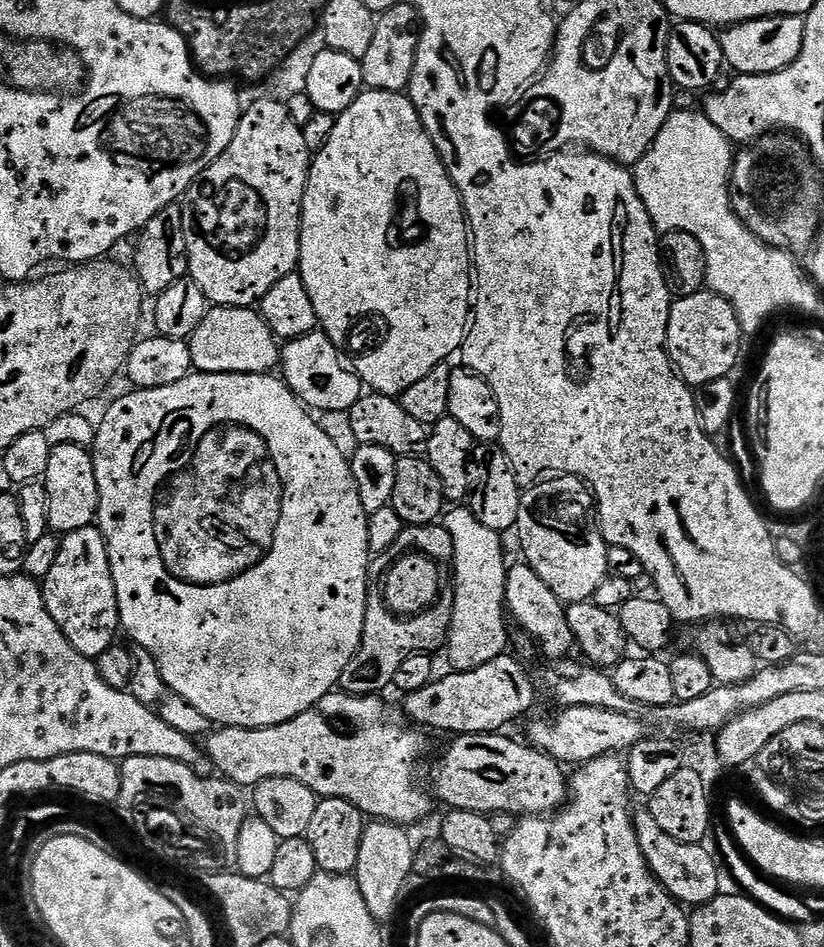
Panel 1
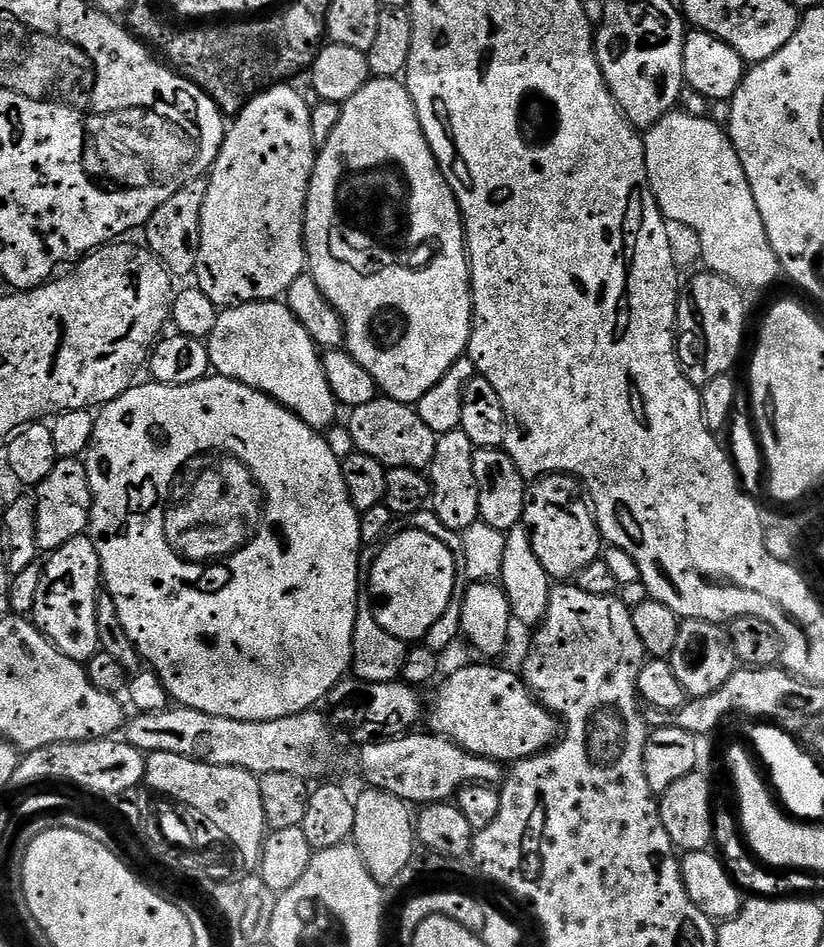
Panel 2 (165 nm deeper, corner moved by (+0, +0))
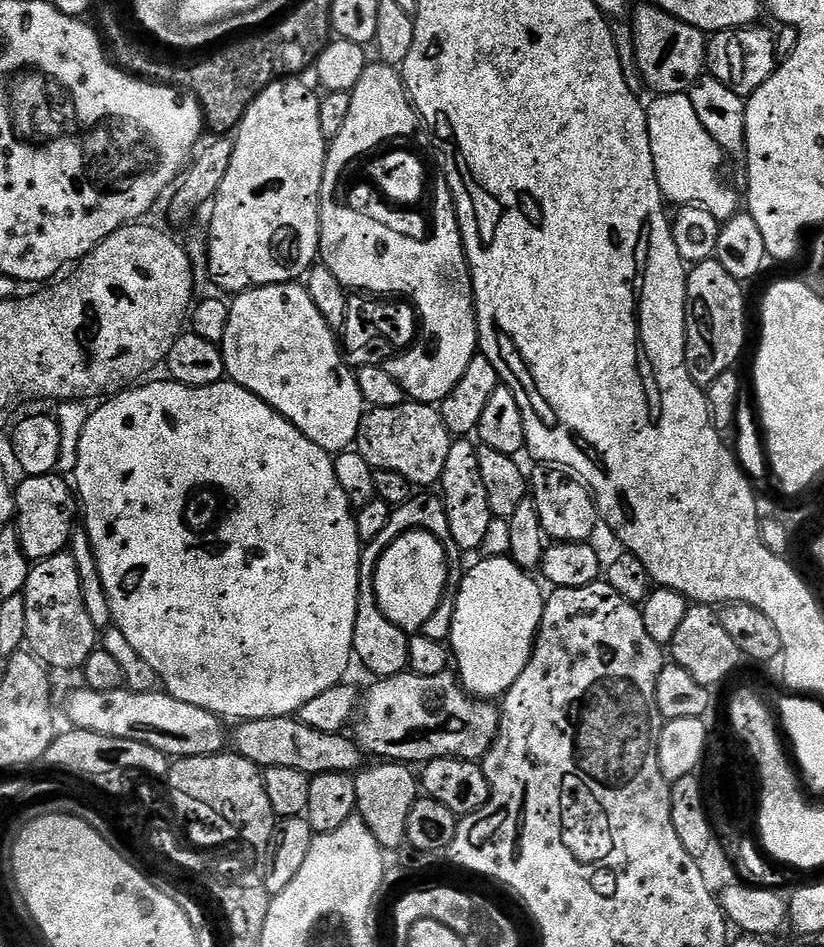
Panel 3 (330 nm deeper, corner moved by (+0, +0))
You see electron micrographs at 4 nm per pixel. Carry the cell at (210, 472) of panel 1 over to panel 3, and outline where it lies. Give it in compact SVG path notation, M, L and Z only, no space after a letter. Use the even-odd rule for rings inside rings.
M163 379L153 384L141 383L105 399L101 403L105 404L85 419L74 461L74 488L82 505L82 524L84 520L88 540L92 543L92 556L96 559L96 572L116 619L113 620L115 627L120 628L130 646L158 673L159 683L169 696L190 702L190 706L198 706L225 721L295 717L306 702L341 683L347 677L344 675L348 667L354 664L352 643L362 595L362 541L356 529L354 505L338 482L333 457L310 442L310 438L301 434L287 418L278 415L265 400L231 382L191 388Z

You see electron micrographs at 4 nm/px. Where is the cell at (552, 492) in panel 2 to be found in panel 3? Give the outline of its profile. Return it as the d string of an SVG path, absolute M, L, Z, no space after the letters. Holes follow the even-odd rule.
M537 463L536 469L530 472L530 496L536 501L538 518L541 522L543 535L552 542L563 542L565 544L579 544L591 541L596 532L596 524L601 523L600 513L596 511L596 499L588 485L575 476L569 468L559 468L556 464Z

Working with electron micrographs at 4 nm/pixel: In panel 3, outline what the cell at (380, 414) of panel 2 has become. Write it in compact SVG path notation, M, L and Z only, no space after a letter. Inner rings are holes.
M405 402L393 408L372 408L360 423L354 448L372 469L394 470L413 486L420 486L439 481L453 443L439 407Z

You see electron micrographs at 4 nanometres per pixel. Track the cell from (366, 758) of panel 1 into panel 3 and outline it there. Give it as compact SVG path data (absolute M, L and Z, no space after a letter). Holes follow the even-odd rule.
M87 686L81 689L68 700L68 720L72 728L90 730L110 738L137 740L169 758L215 756L225 751L225 725L221 717L198 706L190 706L190 702L182 702L163 690L134 693L126 687L109 692L99 692Z

